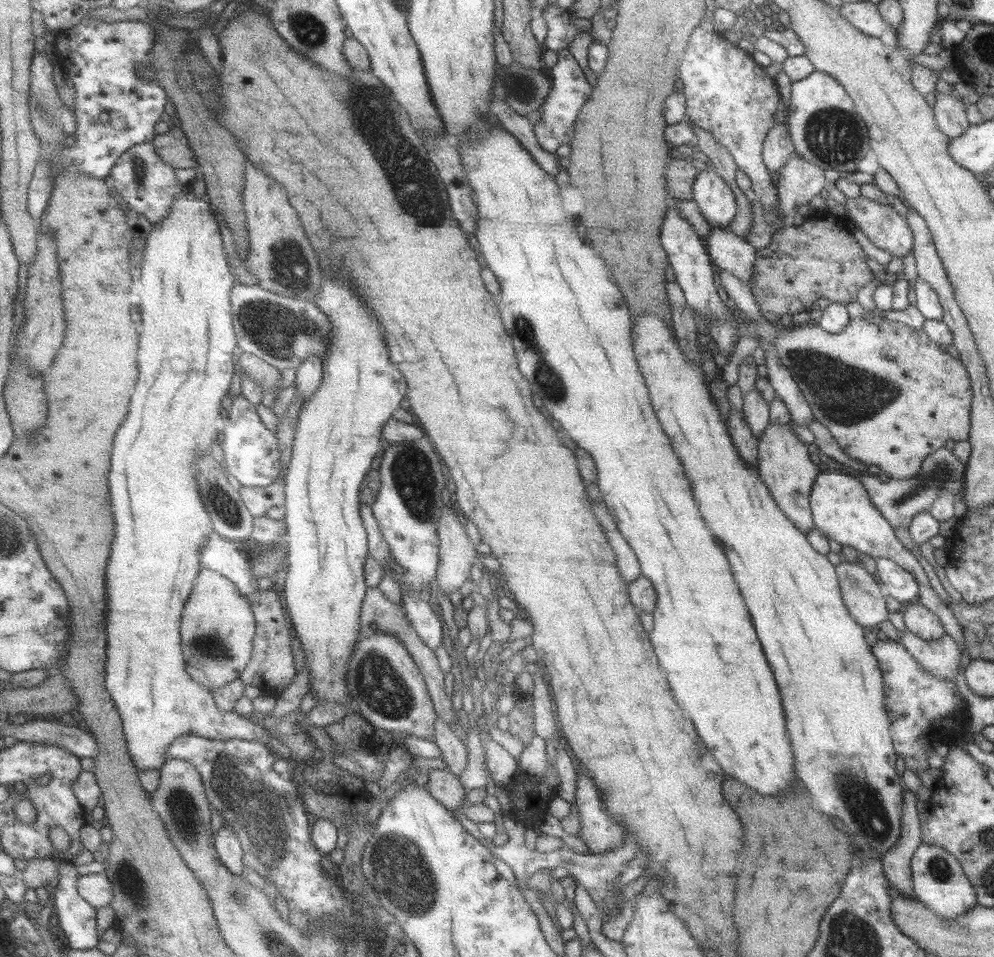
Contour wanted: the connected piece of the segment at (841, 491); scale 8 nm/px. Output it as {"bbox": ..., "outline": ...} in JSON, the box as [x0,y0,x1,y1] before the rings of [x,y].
{"bbox":[809,471,970,662],"outline":[[[823,471],[813,481],[813,487],[809,498],[810,511],[812,514],[815,529],[819,530],[827,539],[835,541],[840,546],[851,546],[873,559],[888,558],[895,562],[897,566],[906,570],[918,584],[918,603],[927,608],[929,612],[937,615],[939,622],[943,625],[945,632],[952,636],[958,644],[963,654],[963,659],[967,662],[970,659],[966,652],[962,650],[962,632],[957,624],[957,619],[947,609],[947,604],[939,599],[939,596],[929,586],[927,576],[917,558],[909,549],[902,546],[895,538],[894,530],[889,522],[881,516],[881,513],[873,507],[868,493],[863,489],[861,481],[856,480],[854,473],[838,471]]]}

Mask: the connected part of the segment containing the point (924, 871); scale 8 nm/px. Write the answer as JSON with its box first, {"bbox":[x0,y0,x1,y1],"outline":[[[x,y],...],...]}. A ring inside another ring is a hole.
{"bbox":[910,841,976,920],"outline":[[[921,841],[913,851],[910,871],[916,900],[921,901],[941,918],[953,920],[976,903],[973,886],[969,884],[961,865],[952,854],[940,846]]]}

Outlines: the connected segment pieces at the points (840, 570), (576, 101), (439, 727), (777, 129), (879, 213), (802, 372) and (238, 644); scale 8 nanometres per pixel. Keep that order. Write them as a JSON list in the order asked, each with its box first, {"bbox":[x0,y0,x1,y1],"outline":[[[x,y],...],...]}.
[{"bbox":[834,559,888,630],"outline":[[[843,559],[834,569],[843,605],[861,628],[871,630],[888,619],[883,586],[872,574]]]},{"bbox":[535,49,592,153],"outline":[[[568,49],[558,53],[558,61],[552,70],[548,71],[552,79],[552,91],[543,105],[543,120],[535,125],[536,136],[545,150],[551,153],[557,152],[559,146],[572,144],[576,134],[576,125],[581,116],[581,111],[589,102],[592,87],[579,66],[579,62],[573,58]]]},{"bbox":[434,716,469,776],"outline":[[[440,716],[435,723],[434,742],[441,748],[442,760],[447,768],[457,776],[461,776],[469,764],[469,751],[454,732],[454,727],[447,724]]]},{"bbox":[762,97,795,172],"outline":[[[780,97],[780,103],[773,115],[773,127],[767,132],[767,137],[762,144],[762,161],[768,172],[778,172],[788,157],[795,153],[789,130],[784,126],[784,123],[788,122],[787,115],[787,112],[783,112],[783,103]]]},{"bbox":[844,195,912,258],"outline":[[[862,195],[844,200],[845,217],[877,247],[903,258],[912,252],[912,230],[891,204],[881,204]]]},{"bbox":[772,318,970,480],"outline":[[[862,318],[848,319],[848,323],[839,334],[829,334],[821,330],[816,324],[811,326],[805,324],[788,326],[785,329],[776,329],[776,337],[772,342],[776,348],[777,356],[782,365],[791,373],[797,388],[801,391],[805,402],[811,409],[811,414],[818,420],[835,439],[841,450],[853,460],[866,465],[875,465],[879,470],[887,474],[890,479],[907,480],[917,475],[920,464],[939,447],[943,447],[945,440],[962,441],[968,437],[970,429],[970,380],[965,367],[959,359],[949,355],[947,351],[941,350],[936,342],[933,342],[922,329],[913,330],[899,322],[882,319],[879,323],[869,323]]]},{"bbox":[182,568,256,692],"outline":[[[203,568],[182,618],[182,646],[192,677],[213,692],[242,676],[252,661],[256,614],[236,582],[213,569]]]}]

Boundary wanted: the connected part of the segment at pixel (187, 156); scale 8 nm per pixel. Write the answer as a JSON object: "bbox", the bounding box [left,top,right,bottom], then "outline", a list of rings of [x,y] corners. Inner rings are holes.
{"bbox":[154,124,199,168],"outline":[[[180,124],[165,134],[157,134],[154,143],[165,162],[172,164],[175,168],[199,167],[196,152]]]}

